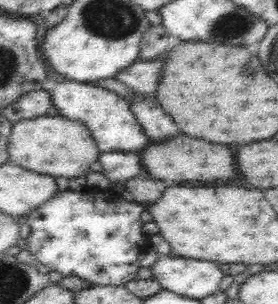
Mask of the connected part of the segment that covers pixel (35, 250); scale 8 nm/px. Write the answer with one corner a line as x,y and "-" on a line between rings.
70,189
59,191
41,206
34,208
27,215
27,223
31,227
31,234
27,236
27,252
31,252
38,262
50,271
56,270
64,277
75,276
94,285
124,285
136,278
140,268
137,256
144,253
149,239
141,229
140,214
145,206
137,201
129,202
126,199
113,198
101,192
81,192

